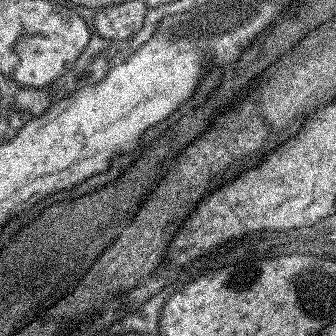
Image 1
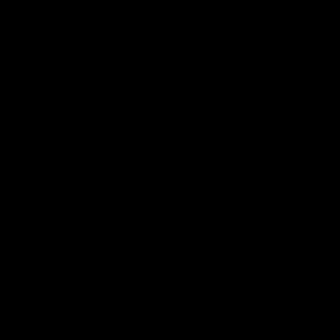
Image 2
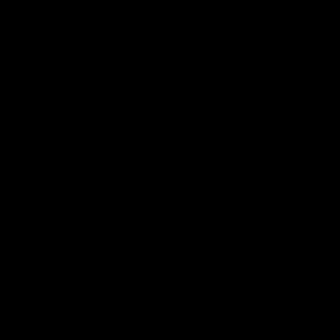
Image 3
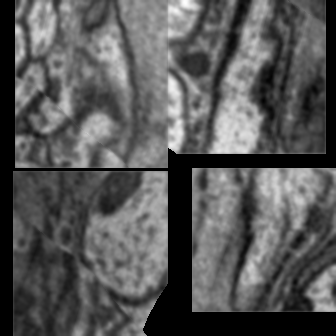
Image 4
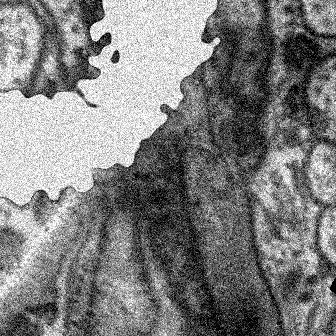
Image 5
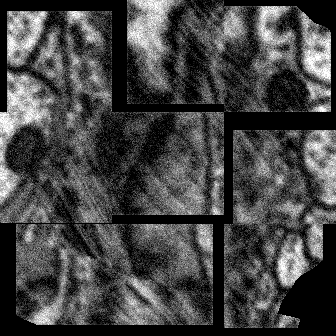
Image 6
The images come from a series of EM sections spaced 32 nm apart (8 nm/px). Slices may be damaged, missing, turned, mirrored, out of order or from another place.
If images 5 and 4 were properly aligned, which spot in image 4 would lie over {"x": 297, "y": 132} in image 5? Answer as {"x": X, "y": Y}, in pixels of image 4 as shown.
{"x": 65, "y": 149}

